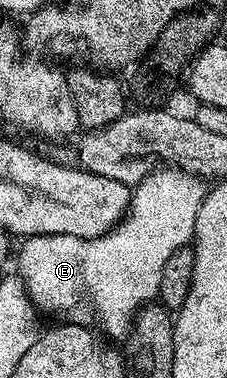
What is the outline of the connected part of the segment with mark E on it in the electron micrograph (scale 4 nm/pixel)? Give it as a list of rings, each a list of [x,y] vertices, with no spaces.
[[[159,168],[134,187],[127,217],[107,234],[24,237],[17,277],[36,311],[56,314],[56,319],[75,324],[88,306],[95,310],[100,328],[109,337],[126,339],[135,315],[159,297],[165,260],[194,239],[197,212],[207,191],[204,179],[198,176],[188,176],[175,168]]]

